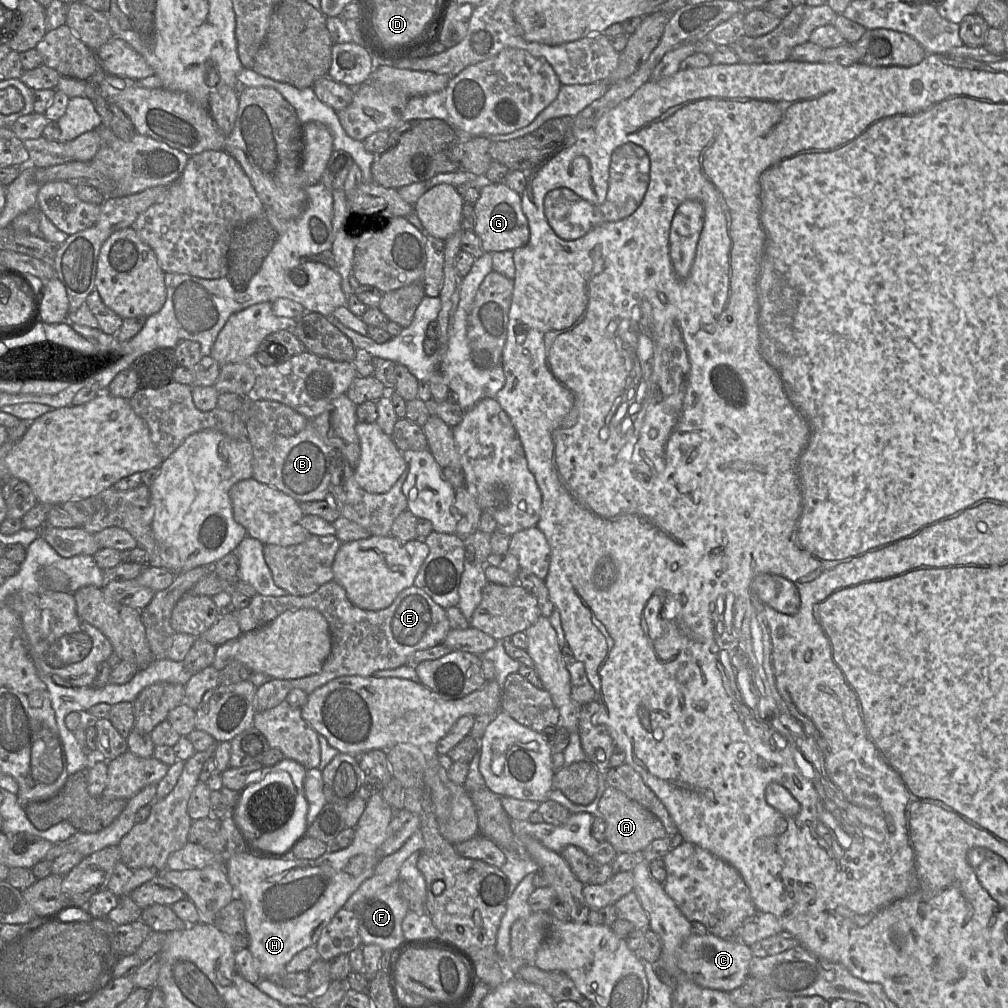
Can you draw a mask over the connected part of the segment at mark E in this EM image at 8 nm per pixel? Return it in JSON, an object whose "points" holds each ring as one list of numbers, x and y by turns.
{"points":[[331,580,314,593,305,596,288,594,275,597,257,593,247,607,234,610,233,614,243,634,270,623,285,611,298,609,318,610,327,620,331,631,329,657,317,674,299,679,271,679,261,685,254,698,255,713,276,707,294,688,301,689,308,695,341,676,367,677,379,670,403,666,416,651,443,644,451,630,446,610,415,585,402,590,390,606,376,611,355,606,349,600,345,589,335,580]]}

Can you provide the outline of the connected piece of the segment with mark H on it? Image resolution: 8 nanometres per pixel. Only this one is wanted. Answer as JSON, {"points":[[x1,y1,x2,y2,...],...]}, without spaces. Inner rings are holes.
{"points":[[374,793,366,803,364,812,354,827,354,839,348,847,326,852,315,859,259,858,240,853,226,858,225,871,236,896,244,904,244,919,249,935,248,949,260,979,272,975,283,975,287,963,303,949,315,945,322,930,333,916,343,908,349,897,369,878,379,862,379,848,385,840,387,828,394,815,392,807,384,800,382,793]]}

